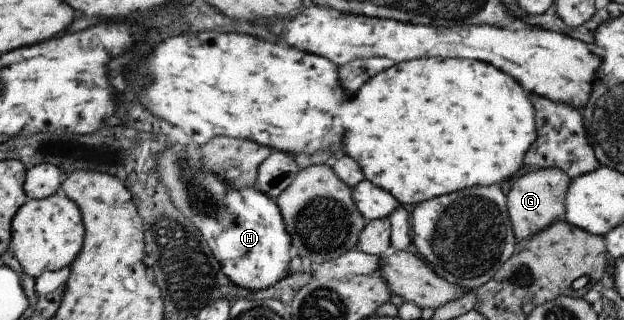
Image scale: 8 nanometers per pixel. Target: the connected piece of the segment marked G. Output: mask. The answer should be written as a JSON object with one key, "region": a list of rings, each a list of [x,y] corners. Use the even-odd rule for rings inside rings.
{"region":[[[539,168],[514,177],[505,187],[506,208],[517,242],[538,234],[564,215],[564,199],[571,179],[559,168]]]}

